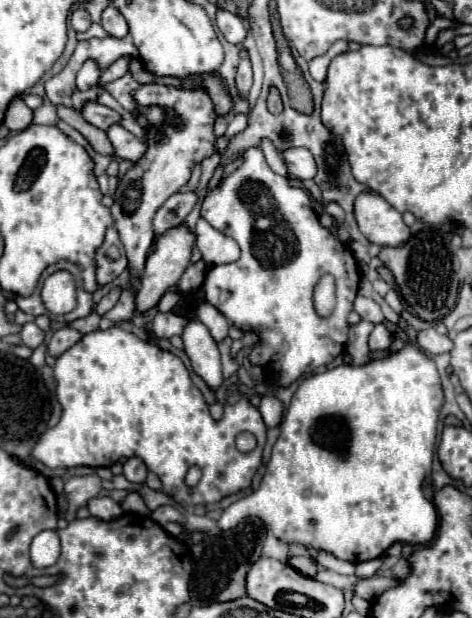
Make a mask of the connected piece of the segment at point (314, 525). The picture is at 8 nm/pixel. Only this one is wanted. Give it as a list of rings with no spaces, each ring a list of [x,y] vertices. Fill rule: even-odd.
[[[405,345],[403,349],[399,349],[397,353],[385,357],[385,359],[373,359],[367,365],[361,367],[353,367],[353,365],[339,365],[335,369],[329,369],[325,373],[317,373],[307,377],[299,389],[295,391],[289,409],[285,413],[285,419],[281,423],[281,435],[277,439],[277,443],[273,445],[273,453],[271,453],[271,467],[267,463],[267,473],[261,479],[261,485],[257,491],[253,491],[247,497],[241,497],[239,501],[235,501],[229,509],[223,511],[221,519],[217,521],[217,527],[226,531],[235,527],[243,517],[255,515],[259,519],[263,519],[267,523],[267,527],[271,529],[271,533],[283,541],[283,543],[297,543],[297,545],[305,545],[311,547],[313,551],[325,551],[331,553],[339,559],[347,559],[351,563],[361,563],[367,559],[375,559],[379,555],[383,555],[393,543],[401,541],[401,543],[411,543],[411,545],[425,545],[429,541],[433,541],[435,533],[437,533],[437,509],[431,501],[427,501],[423,497],[423,489],[421,483],[423,479],[431,473],[431,461],[433,461],[433,451],[435,451],[435,427],[437,427],[437,417],[439,417],[439,409],[443,405],[443,393],[441,393],[441,385],[439,385],[439,373],[435,369],[435,363],[431,357],[427,357],[421,349],[413,347],[413,345]],[[319,441],[333,441],[333,449],[323,447]]]

